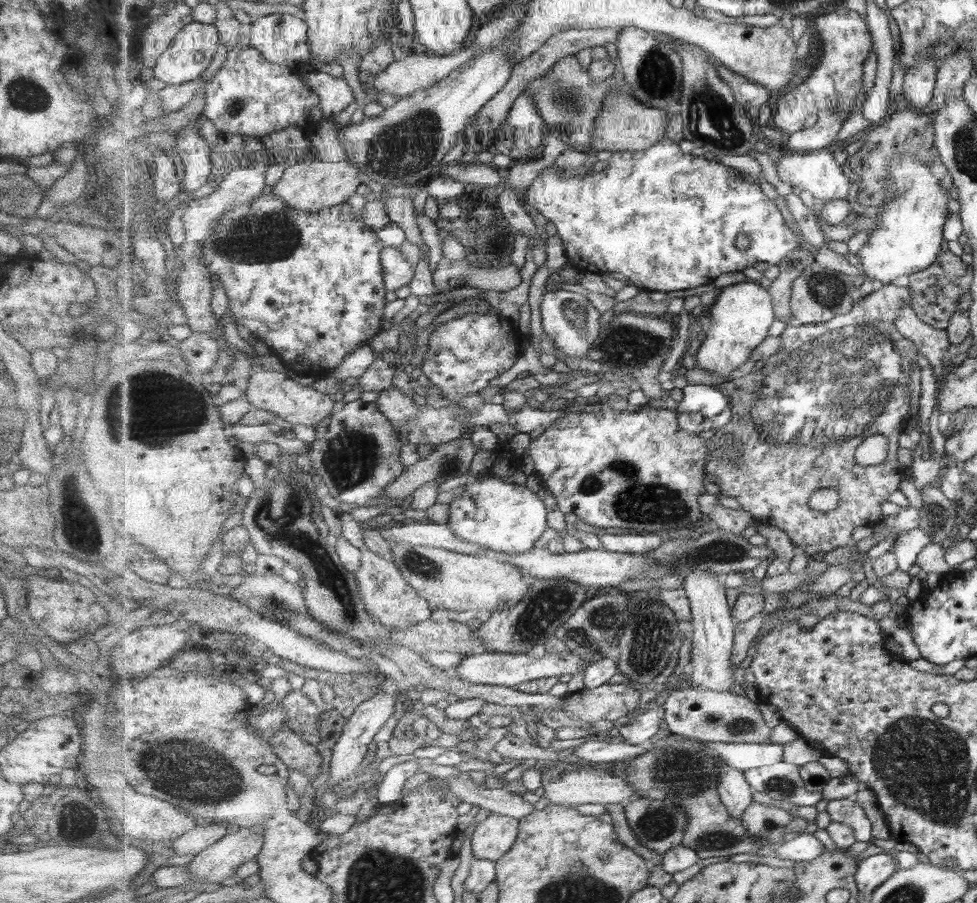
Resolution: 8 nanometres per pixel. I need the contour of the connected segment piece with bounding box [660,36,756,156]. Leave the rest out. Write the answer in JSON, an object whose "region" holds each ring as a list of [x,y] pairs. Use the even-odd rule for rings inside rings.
{"region":[[[669,36],[660,37],[661,43],[669,45],[683,57],[683,87],[679,112],[683,120],[684,138],[700,144],[704,151],[725,156],[743,156],[751,152],[751,137],[756,126],[748,116],[745,106],[734,96],[731,86],[721,78],[715,62],[709,60],[701,46]]]}

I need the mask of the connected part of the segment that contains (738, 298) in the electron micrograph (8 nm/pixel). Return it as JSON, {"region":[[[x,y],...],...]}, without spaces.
{"region":[[[744,280],[718,290],[711,309],[707,309],[712,315],[711,327],[701,336],[701,345],[695,356],[696,366],[730,380],[732,372],[743,366],[747,360],[751,360],[753,350],[769,336],[769,328],[775,322],[774,304],[769,289],[763,288],[757,281]]]}

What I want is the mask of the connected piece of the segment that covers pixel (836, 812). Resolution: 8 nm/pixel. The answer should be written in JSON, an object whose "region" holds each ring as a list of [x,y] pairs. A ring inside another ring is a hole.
{"region":[[[855,798],[830,800],[823,807],[827,810],[831,820],[851,825],[861,842],[869,842],[874,837],[871,819]]]}

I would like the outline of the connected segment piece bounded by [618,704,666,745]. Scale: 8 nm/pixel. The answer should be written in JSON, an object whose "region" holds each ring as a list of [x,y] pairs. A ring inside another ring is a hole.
{"region":[[[650,704],[648,711],[618,728],[623,742],[635,745],[647,744],[649,738],[653,738],[661,730],[665,716],[666,708],[664,705]]]}

